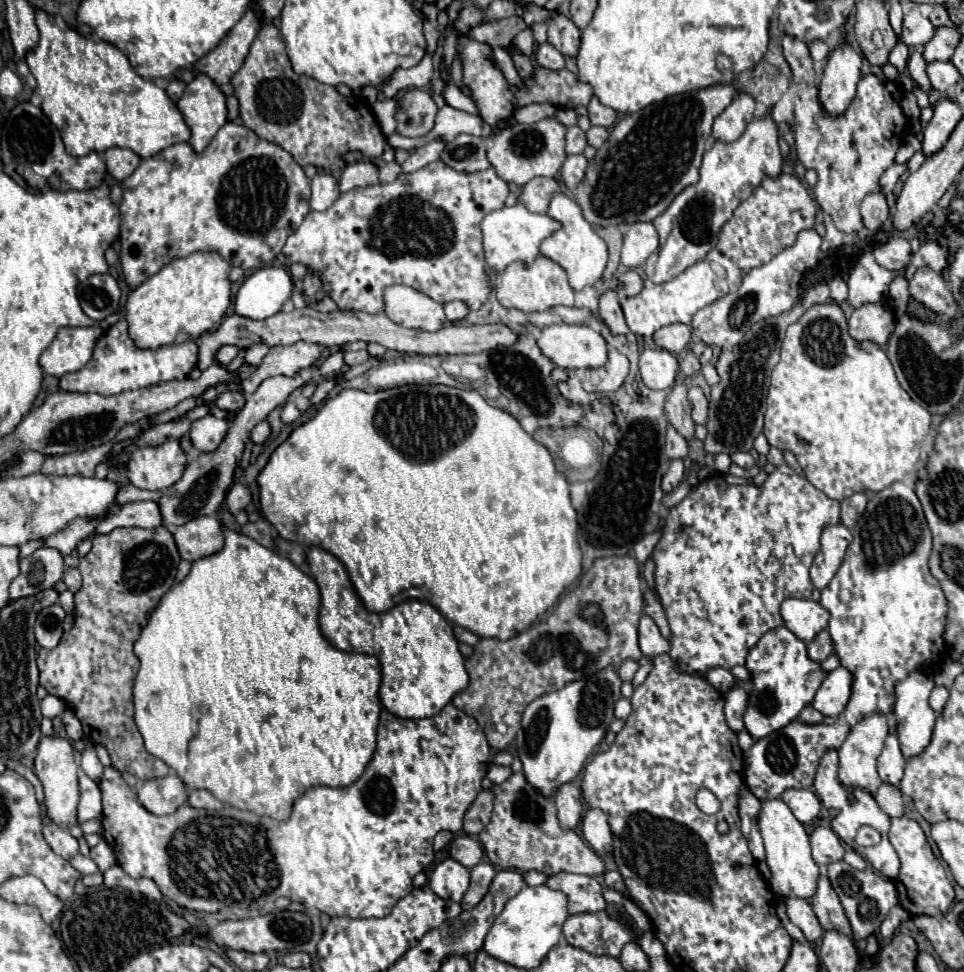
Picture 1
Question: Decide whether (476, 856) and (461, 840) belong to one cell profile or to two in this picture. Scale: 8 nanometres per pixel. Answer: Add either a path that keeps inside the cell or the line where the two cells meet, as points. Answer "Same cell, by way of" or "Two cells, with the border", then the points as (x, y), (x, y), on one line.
Same cell, by way of (473, 849)

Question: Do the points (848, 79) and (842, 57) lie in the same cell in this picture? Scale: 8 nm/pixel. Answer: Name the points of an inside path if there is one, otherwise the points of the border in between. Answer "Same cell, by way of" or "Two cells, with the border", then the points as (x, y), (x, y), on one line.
Same cell, by way of (844, 68)

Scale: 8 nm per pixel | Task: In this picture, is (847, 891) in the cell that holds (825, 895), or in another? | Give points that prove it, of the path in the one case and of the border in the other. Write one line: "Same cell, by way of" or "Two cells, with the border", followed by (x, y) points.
Two cells, with the border (825, 872), (834, 891), (838, 894), (846, 917), (850, 922), (852, 938)

